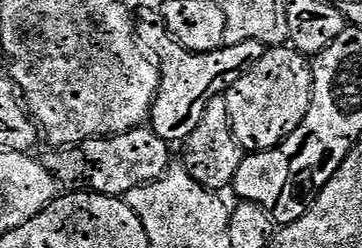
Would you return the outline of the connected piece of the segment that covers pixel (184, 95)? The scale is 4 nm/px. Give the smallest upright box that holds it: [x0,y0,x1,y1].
[139,20,267,144]

